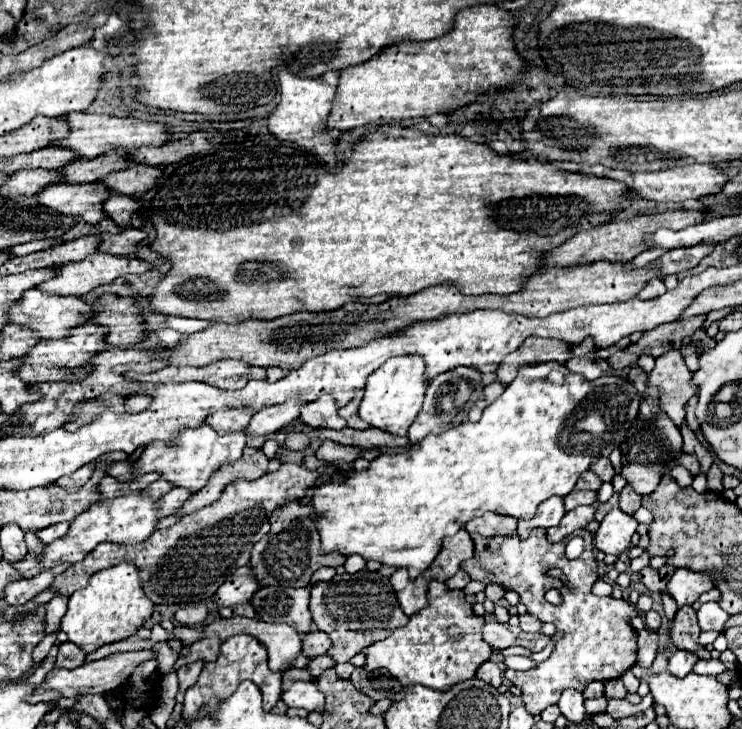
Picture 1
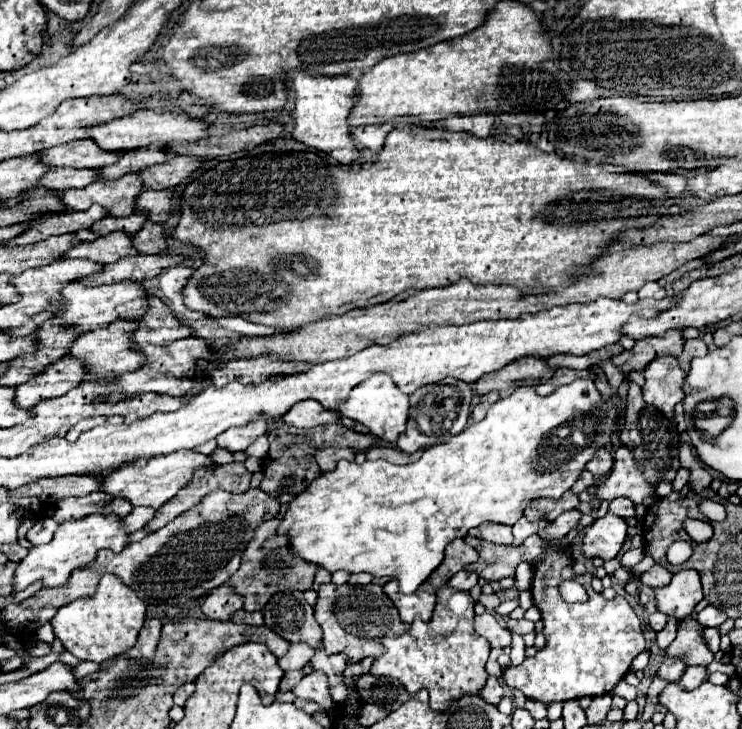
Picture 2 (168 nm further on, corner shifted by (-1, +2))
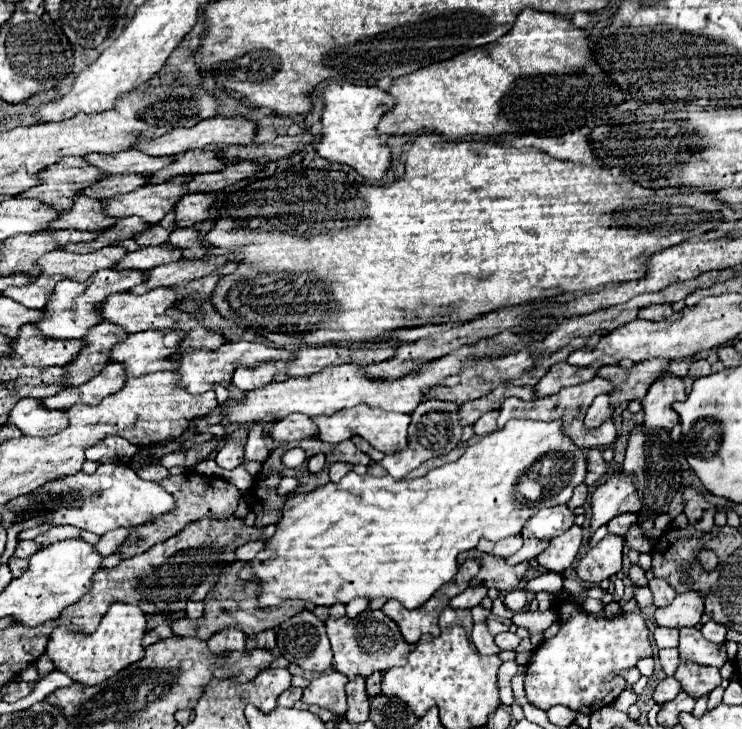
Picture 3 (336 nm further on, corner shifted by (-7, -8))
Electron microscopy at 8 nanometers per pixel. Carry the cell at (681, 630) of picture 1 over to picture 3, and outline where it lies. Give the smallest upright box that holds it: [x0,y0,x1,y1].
[675,664,721,700]

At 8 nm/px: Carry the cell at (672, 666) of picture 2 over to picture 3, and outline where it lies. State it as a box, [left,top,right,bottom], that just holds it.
[653,678,681,706]

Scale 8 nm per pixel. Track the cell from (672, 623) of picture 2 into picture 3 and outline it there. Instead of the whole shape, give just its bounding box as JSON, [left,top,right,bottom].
[659,648,679,676]

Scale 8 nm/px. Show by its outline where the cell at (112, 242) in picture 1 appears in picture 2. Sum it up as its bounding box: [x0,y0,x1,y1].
[131,222,165,254]

